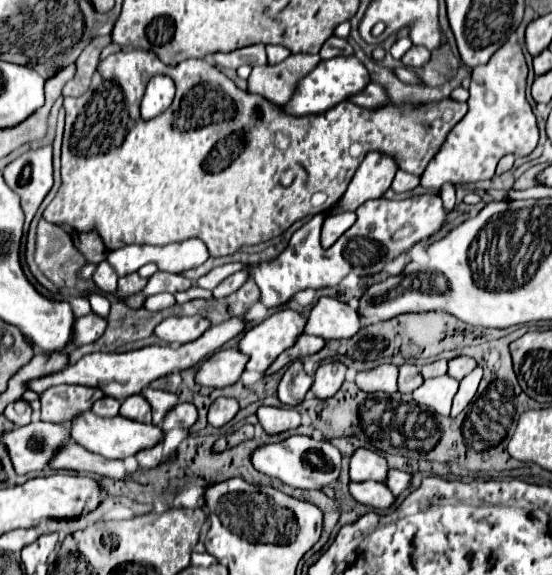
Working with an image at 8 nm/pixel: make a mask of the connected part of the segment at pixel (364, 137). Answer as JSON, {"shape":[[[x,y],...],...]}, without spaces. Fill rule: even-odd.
{"shape":[[[140,49],[118,51],[106,57],[100,61],[96,77],[100,83],[90,85],[82,97],[64,99],[66,127],[60,169],[62,185],[52,203],[44,209],[42,217],[50,223],[66,221],[78,233],[96,231],[102,237],[106,251],[120,249],[130,243],[168,245],[188,237],[198,237],[206,243],[212,257],[232,255],[244,245],[256,245],[282,235],[302,217],[334,207],[370,149],[394,155],[400,169],[420,177],[442,147],[450,129],[466,113],[466,103],[452,99],[424,107],[388,105],[374,111],[358,107],[352,101],[342,101],[322,115],[310,115],[310,119],[292,117],[282,113],[268,99],[238,89],[204,59],[186,59],[176,67],[168,67],[156,59],[154,53]],[[154,75],[168,75],[176,85],[176,95],[164,113],[150,121],[140,121],[138,107],[146,83]],[[196,85],[198,99],[194,99],[190,107],[184,107],[184,99]],[[232,135],[240,135],[238,155],[230,161],[230,165],[216,167],[220,161],[212,163],[208,159],[212,151],[216,151],[216,145]],[[288,171],[294,171],[290,185],[284,183],[284,175]],[[318,191],[328,197],[322,207],[312,205],[312,195]]]}

